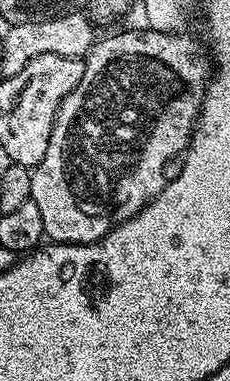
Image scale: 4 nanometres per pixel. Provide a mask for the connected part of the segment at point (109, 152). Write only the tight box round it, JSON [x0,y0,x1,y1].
[31,31,211,245]

